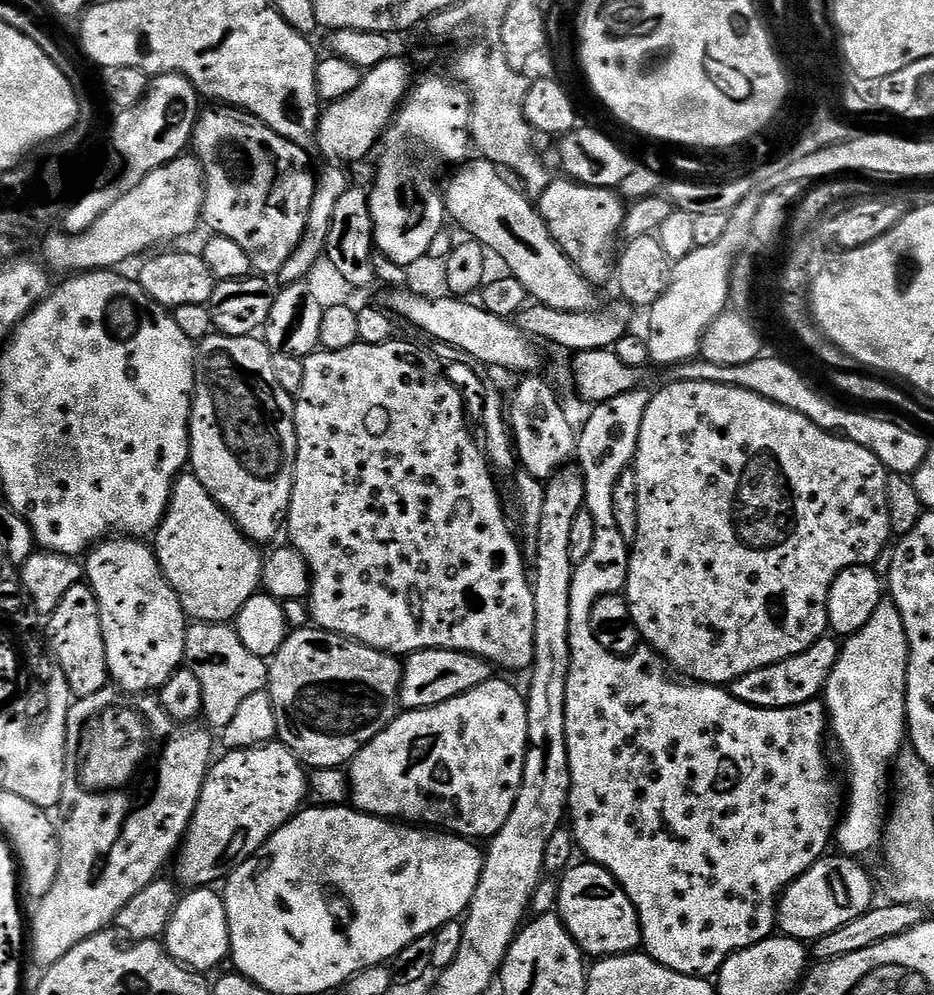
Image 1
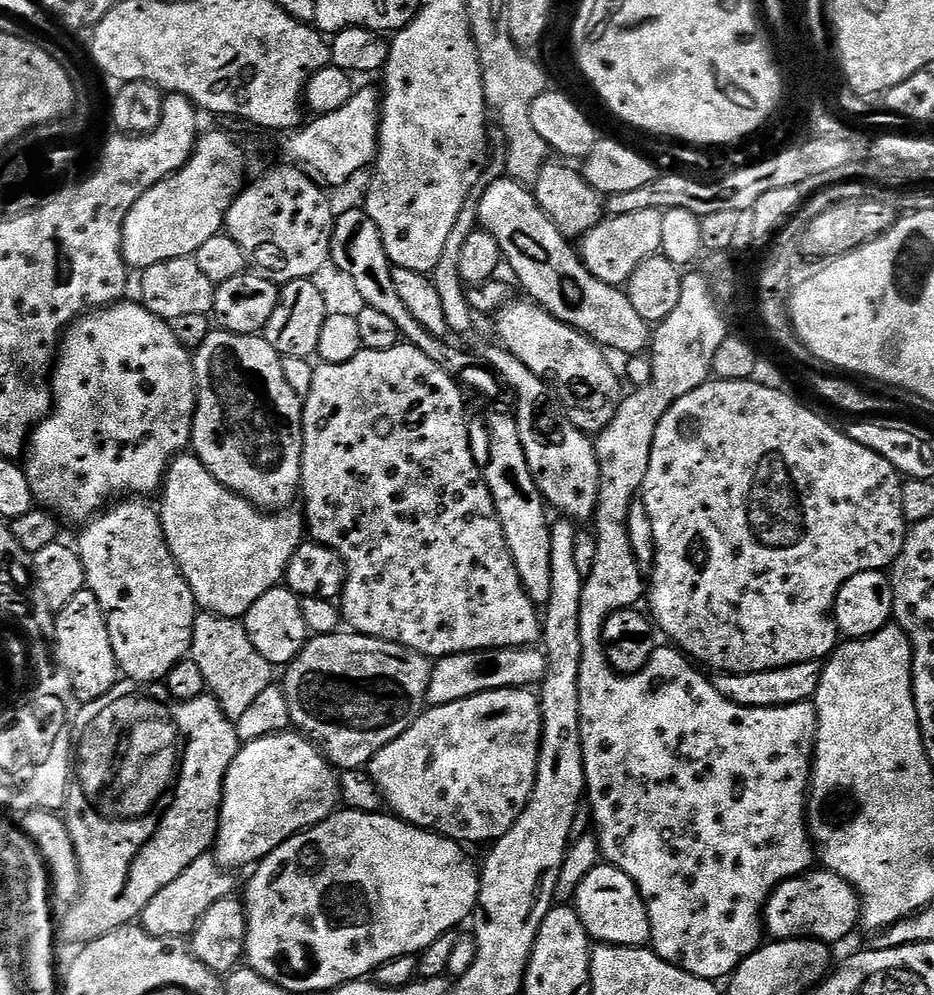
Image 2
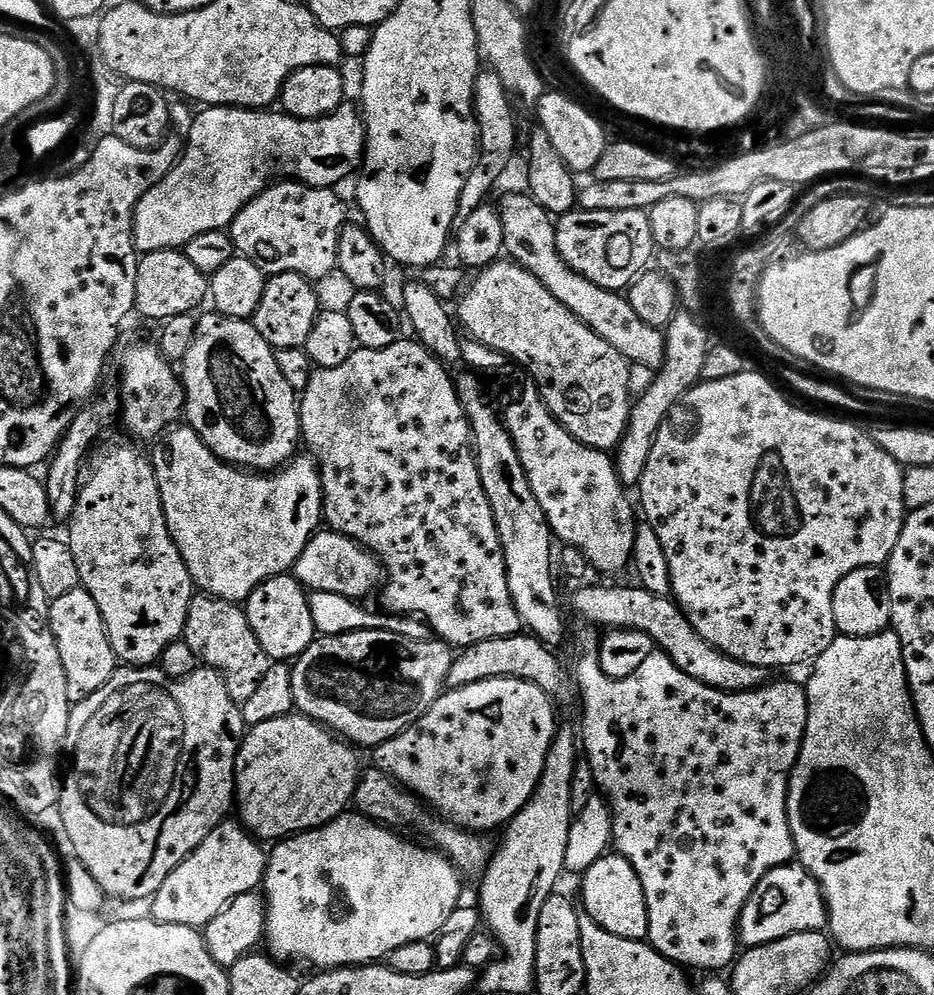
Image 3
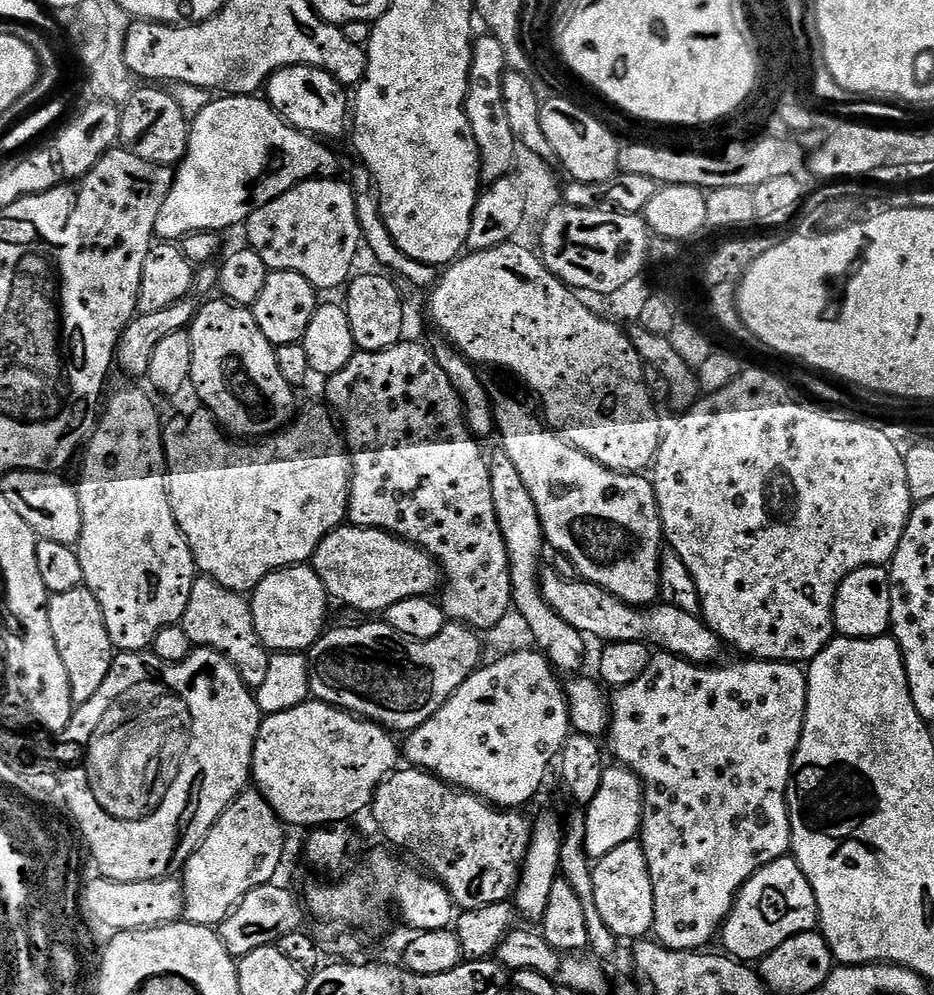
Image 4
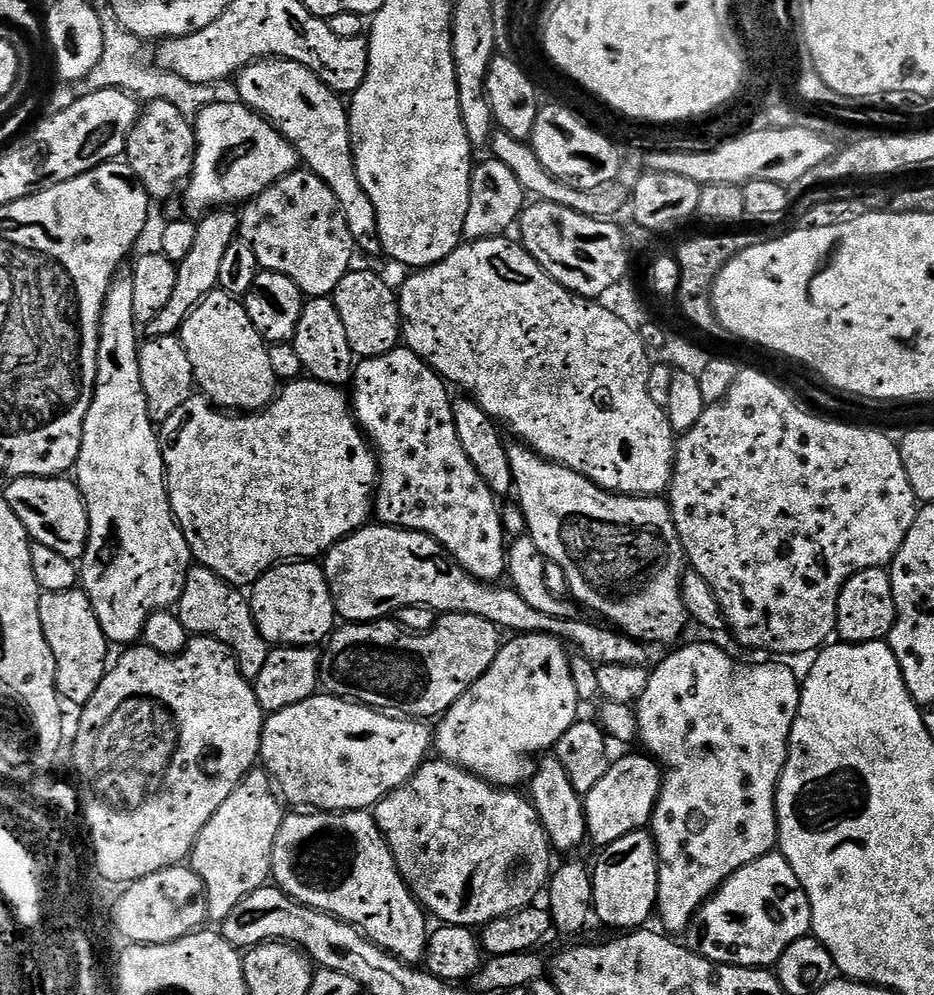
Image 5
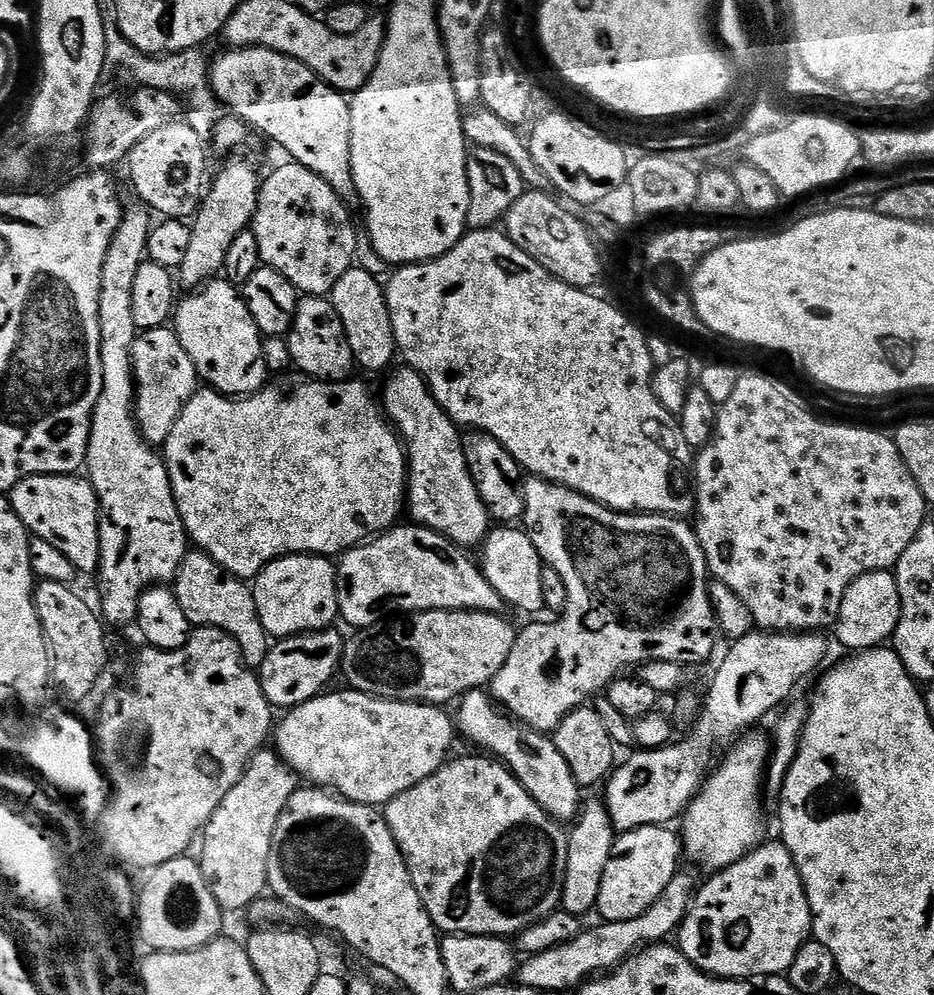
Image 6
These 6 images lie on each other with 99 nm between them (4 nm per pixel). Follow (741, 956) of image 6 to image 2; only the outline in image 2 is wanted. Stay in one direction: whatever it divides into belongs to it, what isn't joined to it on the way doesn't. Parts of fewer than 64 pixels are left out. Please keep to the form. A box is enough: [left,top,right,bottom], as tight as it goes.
[762,870,858,942]

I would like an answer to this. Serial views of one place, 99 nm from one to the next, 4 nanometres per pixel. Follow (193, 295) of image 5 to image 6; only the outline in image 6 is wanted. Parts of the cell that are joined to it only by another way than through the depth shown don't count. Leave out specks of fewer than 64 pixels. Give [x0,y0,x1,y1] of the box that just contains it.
[178,160,261,290]

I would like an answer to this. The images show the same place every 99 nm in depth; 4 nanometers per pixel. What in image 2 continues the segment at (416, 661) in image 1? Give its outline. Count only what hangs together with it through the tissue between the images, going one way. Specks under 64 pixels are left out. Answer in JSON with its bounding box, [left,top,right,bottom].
[427,647,546,706]

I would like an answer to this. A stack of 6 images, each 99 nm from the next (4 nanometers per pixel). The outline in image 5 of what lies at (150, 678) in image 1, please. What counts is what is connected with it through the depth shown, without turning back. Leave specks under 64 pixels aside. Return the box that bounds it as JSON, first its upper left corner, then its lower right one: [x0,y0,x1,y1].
[74,274,194,646]

